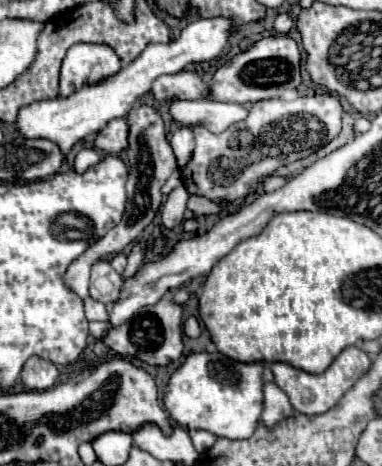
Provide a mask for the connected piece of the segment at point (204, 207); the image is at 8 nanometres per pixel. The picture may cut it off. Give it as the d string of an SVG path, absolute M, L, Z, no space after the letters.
M190 196L188 208L194 212L194 216L204 216L204 214L220 212L218 204L214 204L214 202L210 202L208 198L202 198L202 196Z

